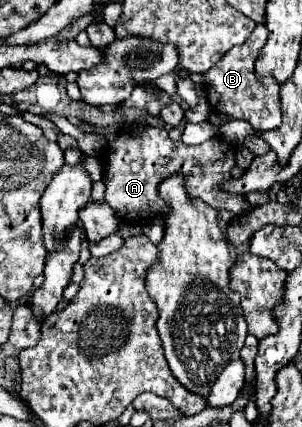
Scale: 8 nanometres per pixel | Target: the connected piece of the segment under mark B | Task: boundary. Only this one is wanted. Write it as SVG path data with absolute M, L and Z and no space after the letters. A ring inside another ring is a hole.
M261 23L253 29L249 39L241 47L233 47L225 59L219 59L213 69L203 73L203 87L213 111L227 115L229 119L243 119L253 125L255 131L269 131L281 125L281 107L279 107L279 83L275 77L257 79L255 61L259 51L267 41L267 27Z

